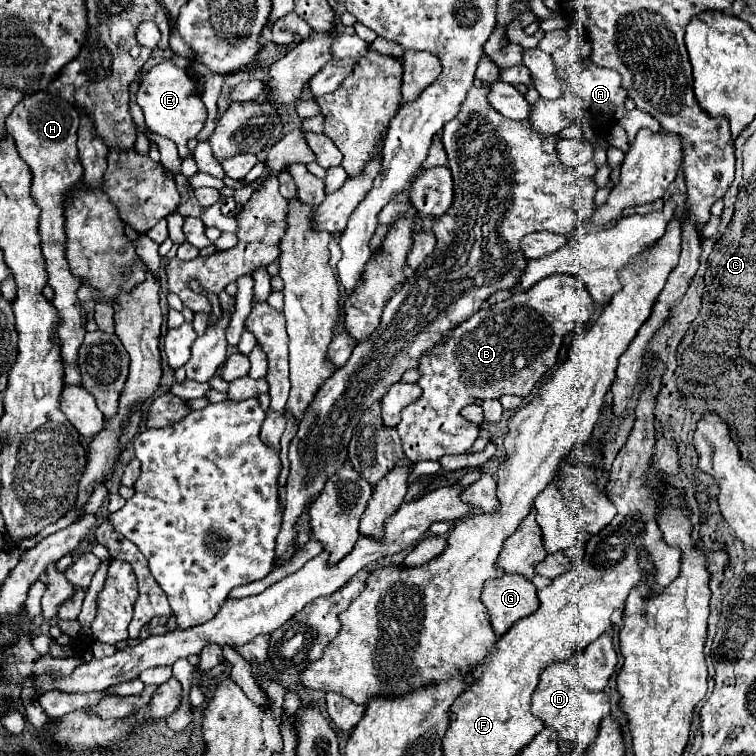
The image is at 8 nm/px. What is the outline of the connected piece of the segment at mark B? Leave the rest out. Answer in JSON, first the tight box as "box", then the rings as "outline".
{"box":[396,275,594,463],"outline":[[[552,275],[550,279],[542,279],[542,283],[536,283],[534,289],[526,291],[526,295],[512,295],[502,303],[476,311],[470,319],[456,325],[442,343],[438,343],[418,359],[418,385],[422,389],[422,395],[416,403],[402,411],[402,421],[396,427],[406,457],[412,463],[418,463],[424,459],[438,461],[444,455],[458,455],[468,451],[476,439],[472,439],[472,431],[462,431],[460,409],[464,405],[470,405],[474,399],[499,399],[502,395],[528,397],[540,377],[556,363],[564,335],[588,323],[592,315],[594,303],[586,295],[582,283],[578,283],[574,275]]]}

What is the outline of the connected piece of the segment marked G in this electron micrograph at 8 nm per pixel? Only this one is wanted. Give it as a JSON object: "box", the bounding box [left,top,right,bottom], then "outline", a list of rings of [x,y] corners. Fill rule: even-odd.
{"box":[482,575,538,635],"outline":[[[502,575],[500,579],[490,579],[486,581],[486,587],[482,591],[482,601],[488,607],[490,613],[490,623],[498,635],[504,635],[516,619],[522,619],[538,609],[538,599],[536,599],[536,587],[522,575]]]}

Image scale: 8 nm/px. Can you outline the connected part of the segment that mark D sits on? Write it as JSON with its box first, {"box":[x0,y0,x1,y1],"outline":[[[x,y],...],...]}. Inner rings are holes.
{"box":[532,661,610,747],"outline":[[[570,661],[550,663],[532,695],[532,715],[542,719],[546,727],[552,727],[562,741],[572,741],[578,747],[588,747],[598,733],[598,723],[610,715],[610,697],[606,691],[588,691],[582,687],[576,667]]]}

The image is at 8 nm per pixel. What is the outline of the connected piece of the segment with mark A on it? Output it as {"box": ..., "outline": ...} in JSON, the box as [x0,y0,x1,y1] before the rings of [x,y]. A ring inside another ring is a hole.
{"box":[528,59,660,143],"outline":[[[586,59],[576,69],[570,69],[570,81],[568,81],[568,85],[564,85],[562,99],[556,99],[556,101],[538,99],[538,103],[532,105],[528,121],[530,121],[532,129],[542,133],[542,135],[558,135],[570,123],[576,123],[579,126],[579,118],[583,118],[589,123],[592,122],[592,127],[594,127],[594,121],[606,123],[607,119],[610,118],[612,121],[618,121],[624,127],[624,131],[628,135],[628,143],[632,143],[636,133],[644,127],[650,131],[660,131],[660,123],[652,115],[646,115],[644,111],[638,111],[638,109],[626,111],[625,100],[626,91],[622,89],[618,71],[602,69],[594,63],[590,63],[590,59]],[[584,67],[588,67],[588,69],[584,69]]]}

